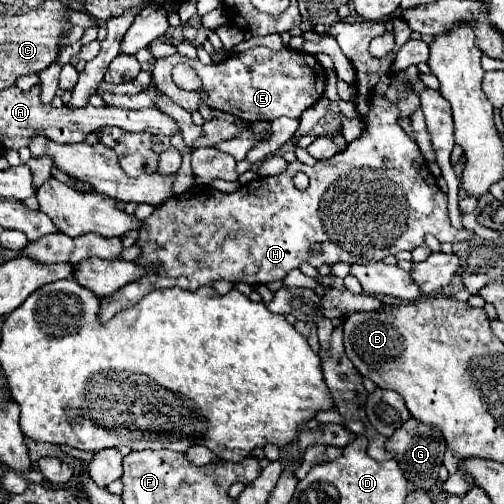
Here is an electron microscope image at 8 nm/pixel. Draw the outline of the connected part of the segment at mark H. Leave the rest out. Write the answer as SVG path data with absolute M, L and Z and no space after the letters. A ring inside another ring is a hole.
M394 19L394 49L382 57L374 59L368 53L370 39L384 35L386 27L384 23L346 23L338 21L328 31L344 51L344 55L350 59L354 71L356 71L356 111L360 119L364 121L364 133L356 141L348 143L346 151L336 153L334 157L326 161L318 161L314 167L302 165L300 161L290 163L290 167L282 175L274 177L260 177L246 185L242 185L234 193L222 193L212 189L210 185L196 185L188 191L170 197L164 205L156 207L156 211L146 219L148 229L140 229L138 245L142 247L142 255L136 259L140 265L150 263L162 263L164 269L154 275L144 275L140 281L128 283L110 297L102 299L100 307L100 321L112 319L118 311L128 309L136 305L146 293L154 289L168 289L168 287L180 287L188 291L196 291L198 287L212 285L220 279L232 281L232 283L250 283L250 285L266 285L272 281L284 279L292 269L298 269L302 263L310 263L314 267L320 267L322 263L380 263L386 255L396 255L400 251L412 251L414 247L424 243L424 235L432 233L440 243L458 243L472 239L472 233L468 229L454 229L448 219L446 209L446 193L438 187L436 177L430 173L418 145L406 135L406 131L400 127L400 119L410 119L410 115L420 105L420 91L426 89L426 85L420 81L418 67L408 67L402 73L394 71L394 59L400 47L410 39L412 29L402 21ZM404 81L412 81L414 93L404 95L402 85ZM296 171L304 171L310 177L308 189L300 191L294 185ZM314 243L322 243L322 253L312 255L310 247Z

